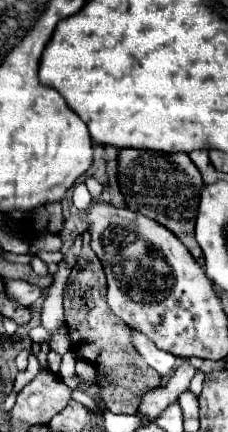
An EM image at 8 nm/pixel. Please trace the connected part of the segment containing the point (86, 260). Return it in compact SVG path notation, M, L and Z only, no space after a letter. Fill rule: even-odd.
M83 234L83 248L77 258L77 278L69 278L69 284L77 288L77 312L65 312L65 324L69 326L71 350L77 358L95 366L101 386L101 400L107 410L119 414L135 414L143 394L163 388L161 376L135 352L131 344L131 330L121 322L107 306L107 280L99 258L89 246L89 234ZM131 404L131 406L129 406ZM131 408L131 412L127 412Z

